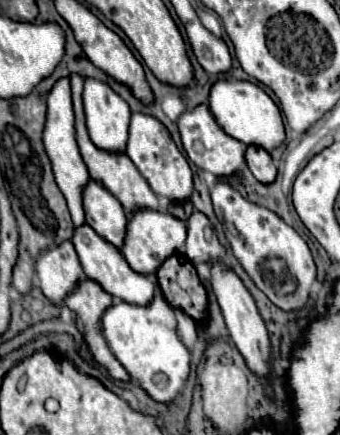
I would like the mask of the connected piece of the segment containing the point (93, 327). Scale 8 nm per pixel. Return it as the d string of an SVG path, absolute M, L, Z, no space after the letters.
M84 277L78 283L78 287L68 295L66 305L82 321L84 341L86 341L88 351L92 353L94 361L100 367L104 367L112 379L120 379L124 383L130 383L132 379L130 379L128 371L122 367L122 363L110 351L110 345L106 343L106 337L102 333L102 325L100 325L104 311L108 307L112 307L112 297L106 295L106 291L102 291L102 287L98 287L98 283Z

